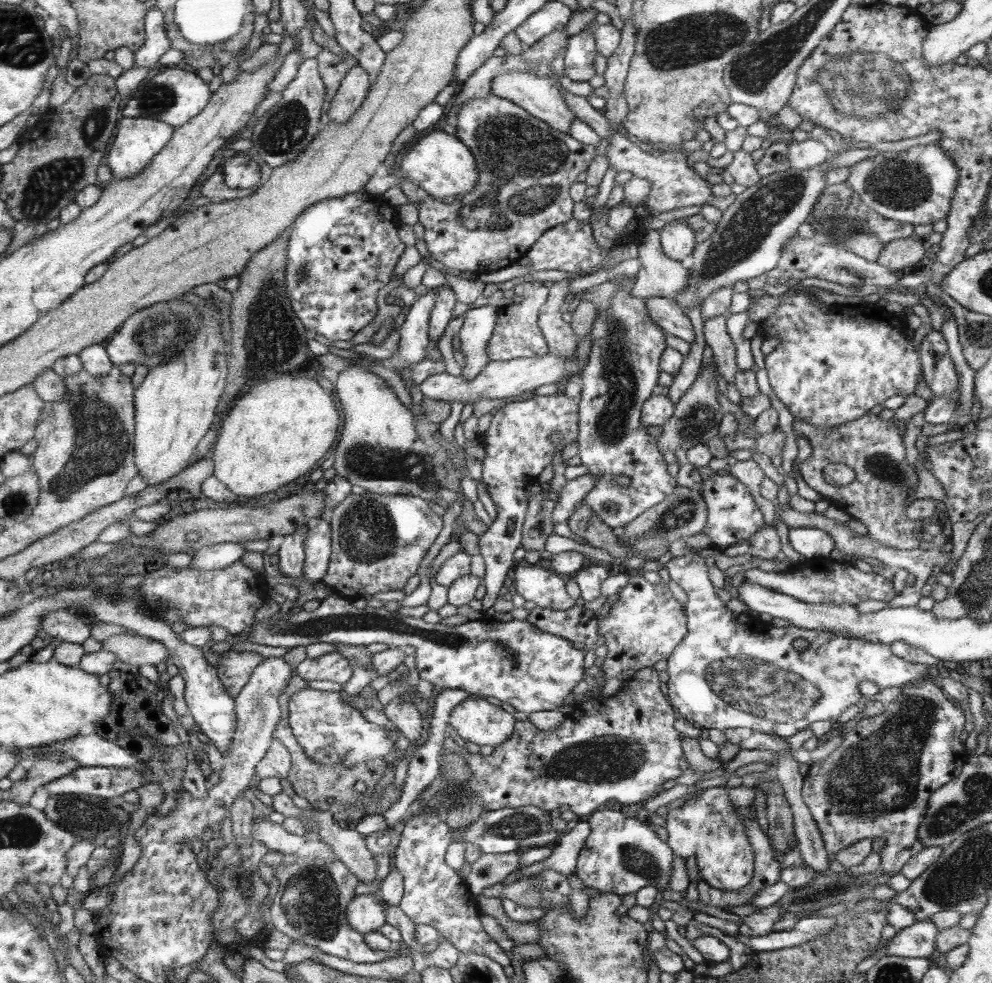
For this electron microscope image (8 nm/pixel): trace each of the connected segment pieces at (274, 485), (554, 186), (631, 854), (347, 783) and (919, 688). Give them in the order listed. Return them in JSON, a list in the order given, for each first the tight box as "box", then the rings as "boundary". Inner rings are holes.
[{"box":[212,372,340,498],"boundary":[[[305,372],[270,376],[252,386],[248,394],[242,394],[240,402],[236,400],[231,412],[226,412],[222,417],[212,448],[213,476],[237,496],[252,498],[272,493],[310,472],[316,462],[332,448],[338,428],[340,414],[332,402],[332,396],[315,378],[312,379]]]},{"box":[400,94,600,276],"boundary":[[[494,94],[462,103],[456,111],[454,123],[457,128],[455,135],[471,148],[477,159],[480,178],[476,188],[466,193],[460,202],[454,201],[451,204],[432,198],[404,176],[400,177],[400,188],[406,194],[408,204],[413,203],[418,209],[418,222],[424,227],[424,242],[432,258],[442,262],[449,270],[472,272],[479,276],[510,267],[510,264],[518,264],[518,260],[528,255],[535,242],[548,230],[576,218],[576,201],[572,198],[572,188],[575,182],[584,180],[600,150],[534,118],[518,103]]]},{"box":[576,806,674,895],"boundary":[[[604,806],[591,814],[590,836],[577,858],[576,875],[584,886],[617,895],[632,894],[640,886],[652,885],[658,890],[670,888],[670,862],[674,860],[672,847],[656,836],[650,824],[628,818],[618,807]]]},{"box":[273,670,386,828],"boundary":[[[292,670],[292,678],[288,680],[286,690],[278,696],[278,705],[280,706],[281,714],[280,720],[276,722],[276,726],[273,731],[274,739],[280,739],[282,744],[288,748],[291,754],[291,767],[290,771],[288,771],[287,778],[288,782],[292,784],[291,788],[293,788],[299,796],[302,796],[302,798],[306,798],[306,800],[309,801],[312,809],[331,812],[336,823],[343,824],[348,828],[357,828],[354,821],[355,819],[360,820],[360,818],[364,817],[364,815],[368,813],[370,807],[364,806],[364,802],[368,802],[368,800],[370,800],[370,796],[372,796],[375,786],[380,786],[380,779],[383,777],[386,770],[386,762],[383,758],[376,758],[368,761],[362,761],[358,765],[344,766],[340,764],[322,765],[310,759],[310,757],[304,753],[304,749],[302,749],[300,743],[296,741],[296,736],[292,733],[289,723],[290,697],[292,694],[300,692],[300,690],[304,690],[304,688],[308,687],[308,683],[306,683],[303,678],[300,678],[296,672],[293,675]],[[358,780],[366,784],[365,792],[357,792],[356,789],[354,789],[354,784],[356,784]],[[356,801],[360,801],[361,805],[349,807],[350,804]]]},{"box":[801,680,969,876],"boundary":[[[924,680],[901,688],[902,695],[888,703],[885,712],[862,718],[856,728],[843,735],[835,751],[822,761],[812,763],[801,788],[802,798],[818,823],[828,853],[838,853],[864,839],[885,838],[885,846],[879,852],[882,860],[879,868],[890,876],[903,872],[904,865],[924,849],[918,840],[918,827],[928,809],[928,799],[937,788],[960,775],[969,756],[960,741],[966,722],[963,710],[946,695],[938,681]]]}]

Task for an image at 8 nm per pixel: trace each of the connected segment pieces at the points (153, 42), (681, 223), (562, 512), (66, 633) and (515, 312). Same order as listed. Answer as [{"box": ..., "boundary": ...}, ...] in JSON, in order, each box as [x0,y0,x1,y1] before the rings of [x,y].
[{"box":[134,6,171,68],"boundary":[[[148,6],[146,37],[144,44],[134,52],[134,67],[152,68],[160,56],[166,54],[171,48],[171,42],[163,24],[162,12],[156,6]]]},{"box":[660,219,697,262],"boundary":[[[684,219],[672,220],[660,234],[662,250],[678,262],[682,262],[697,247],[696,236]]]},{"box":[552,474,595,523],"boundary":[[[590,474],[568,481],[558,493],[558,502],[554,503],[552,516],[554,523],[567,522],[571,514],[575,513],[575,508],[584,501],[594,486],[595,479]]]},{"box":[40,608,92,644],"boundary":[[[58,608],[48,614],[44,614],[44,619],[40,622],[42,630],[57,638],[60,642],[72,642],[81,644],[90,638],[92,624],[86,623],[71,609]]]},{"box":[486,281,549,362],"boundary":[[[530,281],[518,284],[513,290],[515,294],[522,296],[522,301],[499,309],[494,332],[492,332],[492,336],[488,340],[488,346],[486,346],[488,362],[508,361],[514,358],[532,358],[534,356],[544,356],[549,352],[547,340],[543,337],[543,332],[538,324],[540,308],[548,300],[549,288],[540,281]]]}]

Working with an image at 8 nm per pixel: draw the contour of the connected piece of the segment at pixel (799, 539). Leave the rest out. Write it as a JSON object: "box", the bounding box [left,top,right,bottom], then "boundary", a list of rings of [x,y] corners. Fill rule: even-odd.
{"box":[788,527,835,559],"boundary":[[[816,527],[791,528],[788,533],[792,548],[805,559],[828,557],[835,548],[835,539]]]}

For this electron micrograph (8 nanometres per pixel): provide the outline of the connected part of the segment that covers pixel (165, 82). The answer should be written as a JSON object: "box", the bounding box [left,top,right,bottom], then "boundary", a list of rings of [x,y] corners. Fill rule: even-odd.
{"box":[123,66,213,128],"boundary":[[[166,66],[154,77],[153,80],[148,80],[146,84],[142,82],[142,84],[134,90],[132,98],[128,100],[128,104],[123,110],[124,117],[162,119],[162,121],[167,122],[168,125],[178,128],[188,124],[188,121],[202,113],[203,109],[210,104],[209,102],[213,94],[210,92],[209,83],[205,82],[196,70],[190,70],[182,66]]]}

